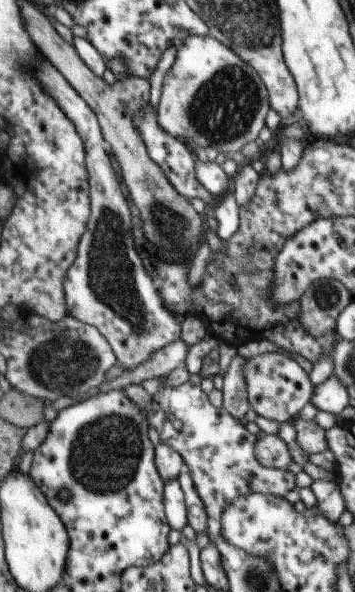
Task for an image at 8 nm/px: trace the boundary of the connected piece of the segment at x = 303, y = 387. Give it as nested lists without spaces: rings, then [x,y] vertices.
[[[266,352],[248,358],[243,365],[249,404],[258,416],[277,422],[290,422],[311,402],[314,386],[302,367],[286,354]]]

